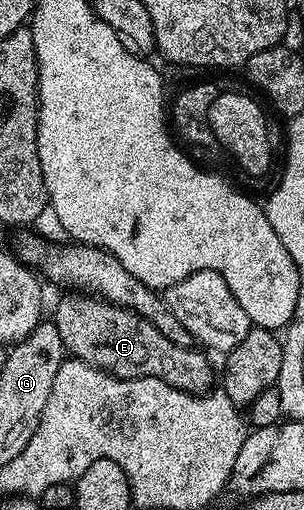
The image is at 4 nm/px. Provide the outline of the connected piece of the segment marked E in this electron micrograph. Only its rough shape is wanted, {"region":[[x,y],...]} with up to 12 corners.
{"region":[[70,291],[51,323],[70,357],[124,380],[214,387],[204,351]]}

